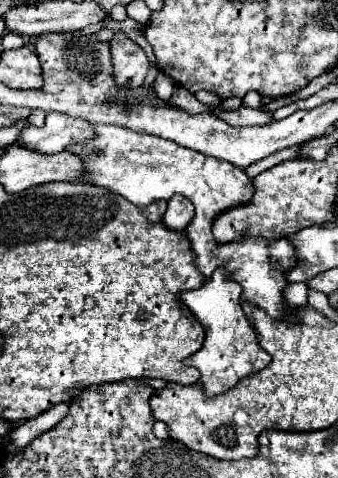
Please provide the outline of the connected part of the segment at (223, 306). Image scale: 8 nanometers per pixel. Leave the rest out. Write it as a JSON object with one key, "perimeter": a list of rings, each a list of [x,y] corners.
{"perimeter":[[[218,268],[200,288],[182,292],[180,300],[188,306],[188,310],[200,320],[206,330],[204,346],[194,356],[186,358],[184,364],[200,370],[200,382],[208,396],[216,396],[230,390],[244,376],[254,374],[270,364],[270,354],[258,344],[256,332],[244,316],[242,288],[238,282],[226,276],[226,268]]]}

